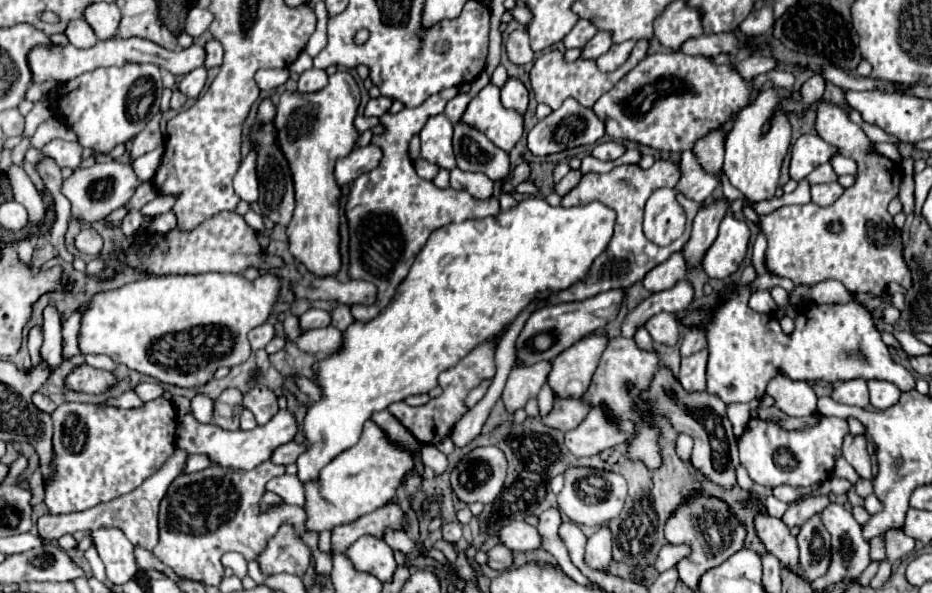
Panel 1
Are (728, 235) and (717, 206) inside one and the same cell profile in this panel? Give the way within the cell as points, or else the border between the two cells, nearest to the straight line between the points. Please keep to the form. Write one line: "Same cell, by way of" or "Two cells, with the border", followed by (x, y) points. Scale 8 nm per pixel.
Two cells, with the border (701, 266), (707, 250), (717, 239), (719, 226), (726, 215)

